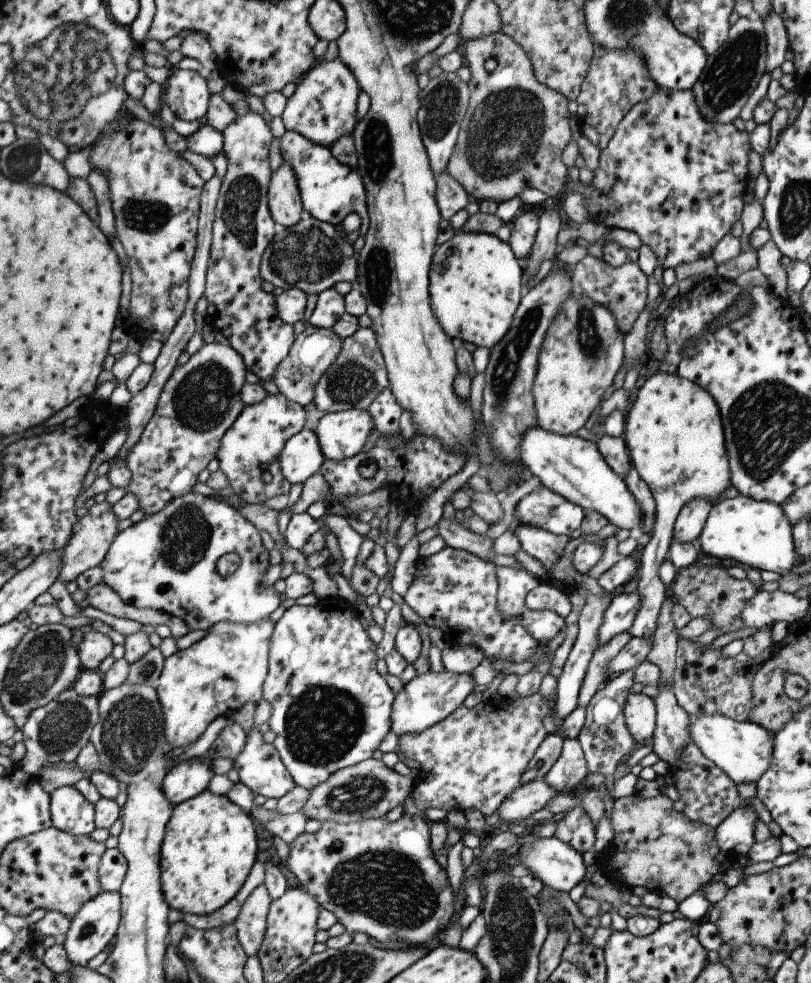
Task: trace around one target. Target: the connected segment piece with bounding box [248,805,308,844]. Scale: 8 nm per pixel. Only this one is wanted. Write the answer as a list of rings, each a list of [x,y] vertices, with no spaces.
[[[254,805],[248,814],[253,820],[257,819],[265,823],[267,832],[274,837],[280,837],[286,844],[290,844],[304,832],[304,826],[308,820],[305,813],[302,812],[283,815],[262,808],[262,805]]]

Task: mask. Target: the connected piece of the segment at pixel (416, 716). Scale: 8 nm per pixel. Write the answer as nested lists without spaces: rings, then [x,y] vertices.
[[[444,669],[442,672],[428,671],[404,684],[402,691],[395,696],[391,714],[391,730],[400,738],[406,733],[419,733],[445,719],[462,706],[468,694],[473,692],[476,682],[471,673],[454,674]]]

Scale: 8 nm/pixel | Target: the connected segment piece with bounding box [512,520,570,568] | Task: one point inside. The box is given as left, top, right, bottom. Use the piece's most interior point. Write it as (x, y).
(546, 547)

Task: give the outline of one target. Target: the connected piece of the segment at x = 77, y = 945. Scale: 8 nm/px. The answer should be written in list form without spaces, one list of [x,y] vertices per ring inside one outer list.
[[[119,891],[100,893],[92,900],[85,902],[71,918],[70,928],[61,937],[67,957],[77,967],[87,966],[88,962],[104,950],[110,940],[116,936],[121,919],[121,896]]]

